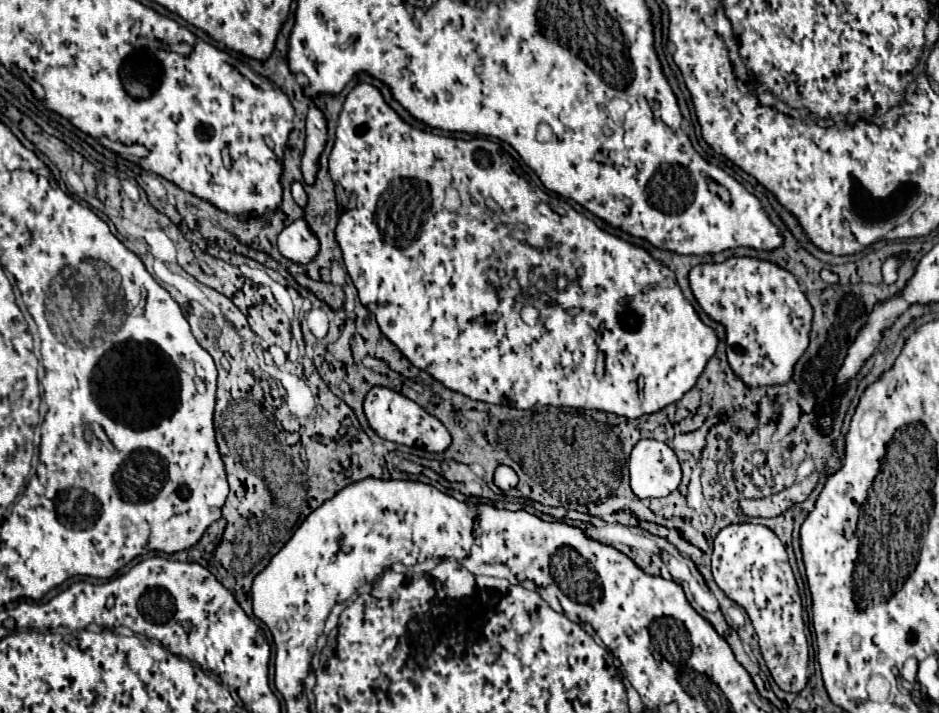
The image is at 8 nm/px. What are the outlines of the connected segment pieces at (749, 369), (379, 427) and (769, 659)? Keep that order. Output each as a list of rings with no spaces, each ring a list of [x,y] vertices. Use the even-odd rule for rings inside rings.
[[[730,257],[724,263],[702,263],[690,271],[690,287],[698,305],[708,313],[716,323],[722,323],[726,329],[726,355],[736,377],[748,387],[760,385],[784,385],[792,379],[794,365],[804,355],[810,341],[812,327],[812,305],[808,303],[804,291],[800,289],[796,277],[762,259],[752,257]]]
[[[372,387],[364,399],[364,415],[368,419],[368,425],[374,429],[374,433],[386,441],[394,441],[400,445],[410,445],[410,447],[422,447],[430,453],[442,453],[448,449],[448,443],[452,437],[448,431],[444,431],[444,425],[428,415],[418,403],[412,399],[388,389],[388,387]]]
[[[738,523],[724,527],[716,539],[714,539],[714,553],[712,553],[712,575],[716,585],[738,605],[746,609],[750,615],[750,621],[754,625],[754,631],[760,639],[762,657],[766,661],[766,667],[770,669],[770,675],[774,677],[776,685],[782,691],[788,693],[800,693],[808,683],[808,641],[804,635],[804,619],[802,619],[802,603],[798,585],[792,573],[792,567],[788,563],[788,553],[780,539],[764,525],[756,523]]]

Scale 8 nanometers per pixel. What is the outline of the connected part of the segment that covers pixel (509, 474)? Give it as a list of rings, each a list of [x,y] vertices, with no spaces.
[[[500,465],[500,467],[496,469],[496,473],[494,473],[494,483],[496,483],[502,491],[508,491],[508,489],[512,489],[512,487],[518,485],[518,475],[516,475],[516,471],[512,471],[512,467]]]

